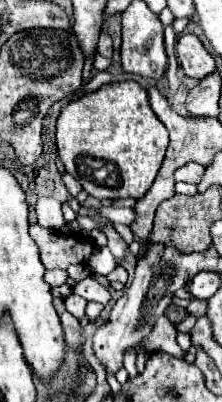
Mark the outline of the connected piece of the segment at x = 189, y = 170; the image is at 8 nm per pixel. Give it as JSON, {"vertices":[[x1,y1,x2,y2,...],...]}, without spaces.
{"vertices":[[184,164,182,168,178,168,178,172,174,174,174,178,178,180,178,182,190,182,190,184,198,184,200,180,202,180,202,176,204,176,204,166,202,164]]}

